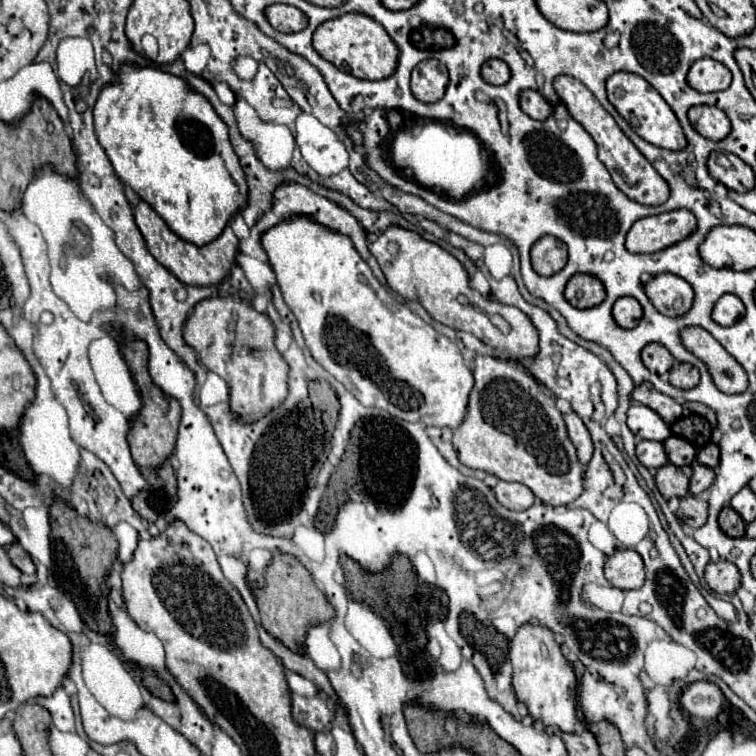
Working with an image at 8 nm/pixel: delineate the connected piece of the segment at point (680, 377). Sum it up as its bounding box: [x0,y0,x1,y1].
[669,363,699,389]

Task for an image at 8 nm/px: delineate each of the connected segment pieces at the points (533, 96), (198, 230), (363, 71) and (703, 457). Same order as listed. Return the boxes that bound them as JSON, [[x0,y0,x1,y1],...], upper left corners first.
[[519,89,553,121],[93,63,247,245],[313,13,399,81],[697,443,719,469]]

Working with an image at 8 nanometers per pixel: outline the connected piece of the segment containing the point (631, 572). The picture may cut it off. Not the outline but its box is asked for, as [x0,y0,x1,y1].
[605,549,645,589]

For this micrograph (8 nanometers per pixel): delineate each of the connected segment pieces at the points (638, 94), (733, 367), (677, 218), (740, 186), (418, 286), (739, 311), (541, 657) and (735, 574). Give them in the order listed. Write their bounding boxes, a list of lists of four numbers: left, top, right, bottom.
[[607,71,687,151],[681,327,747,393],[625,209,697,253],[707,151,755,193],[369,225,537,359],[713,295,745,325],[509,623,577,733],[705,561,741,593]]

